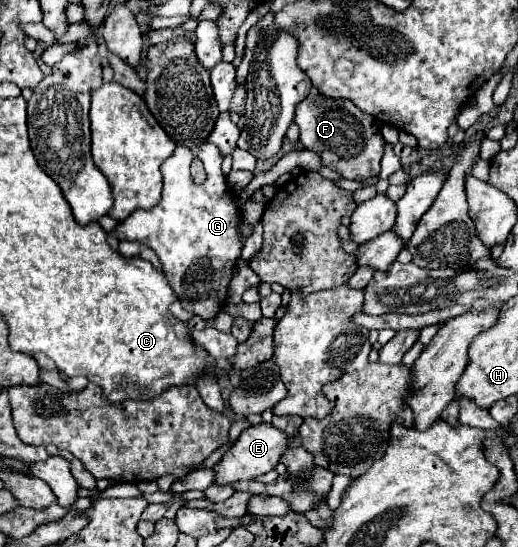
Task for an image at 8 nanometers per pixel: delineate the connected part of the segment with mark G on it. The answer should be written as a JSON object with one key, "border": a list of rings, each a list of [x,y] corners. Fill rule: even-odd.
{"border":[[[204,143],[198,151],[176,147],[176,151],[162,163],[164,189],[160,203],[150,211],[134,211],[134,215],[120,221],[112,231],[120,241],[138,241],[148,245],[158,255],[162,271],[182,307],[206,321],[224,307],[232,267],[246,241],[240,209],[220,165],[222,155],[212,143]],[[194,155],[204,161],[206,169],[206,181],[200,185],[190,177],[190,161]]]}

